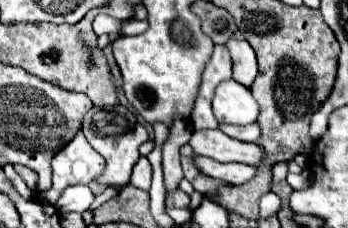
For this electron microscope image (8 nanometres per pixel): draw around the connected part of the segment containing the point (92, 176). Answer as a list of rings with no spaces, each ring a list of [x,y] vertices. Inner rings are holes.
[[[76,134],[76,138],[52,158],[52,170],[52,188],[48,192],[40,192],[38,200],[56,204],[56,198],[64,188],[94,182],[104,172],[104,158],[92,150],[84,134]]]

